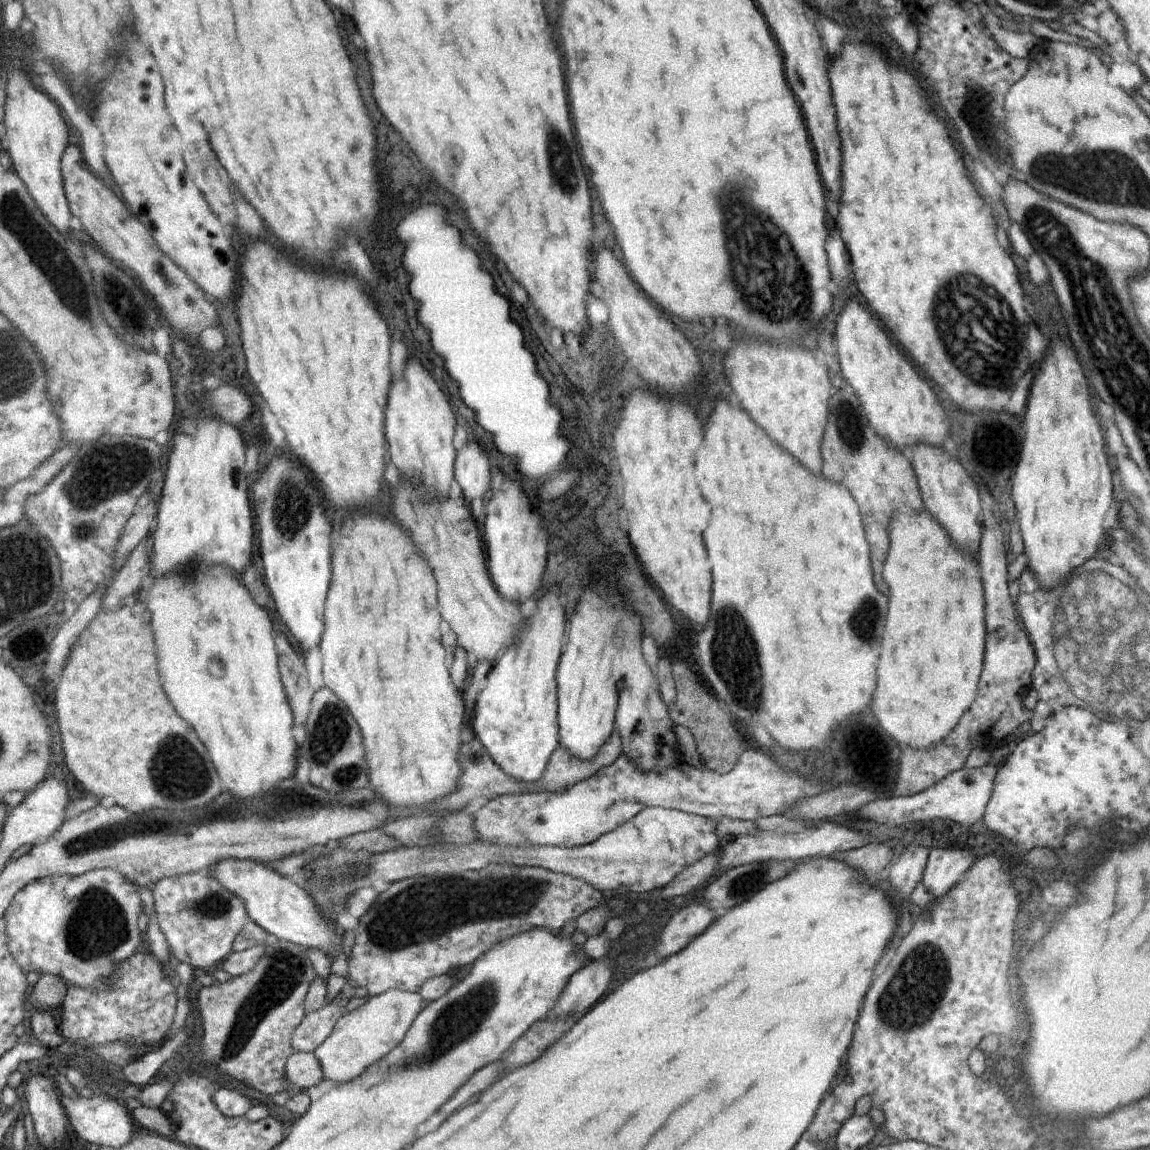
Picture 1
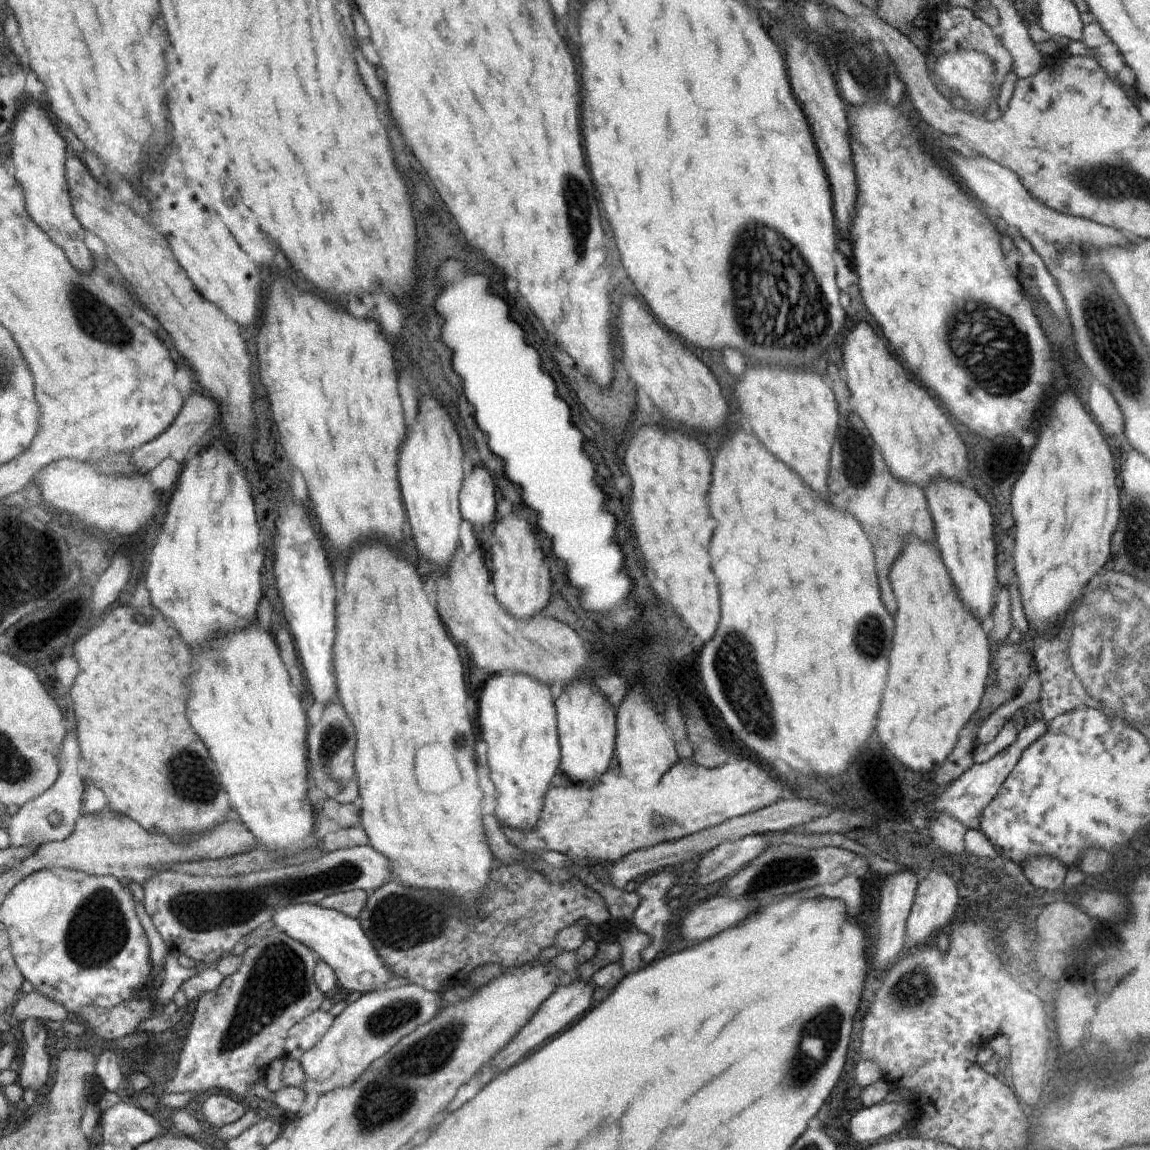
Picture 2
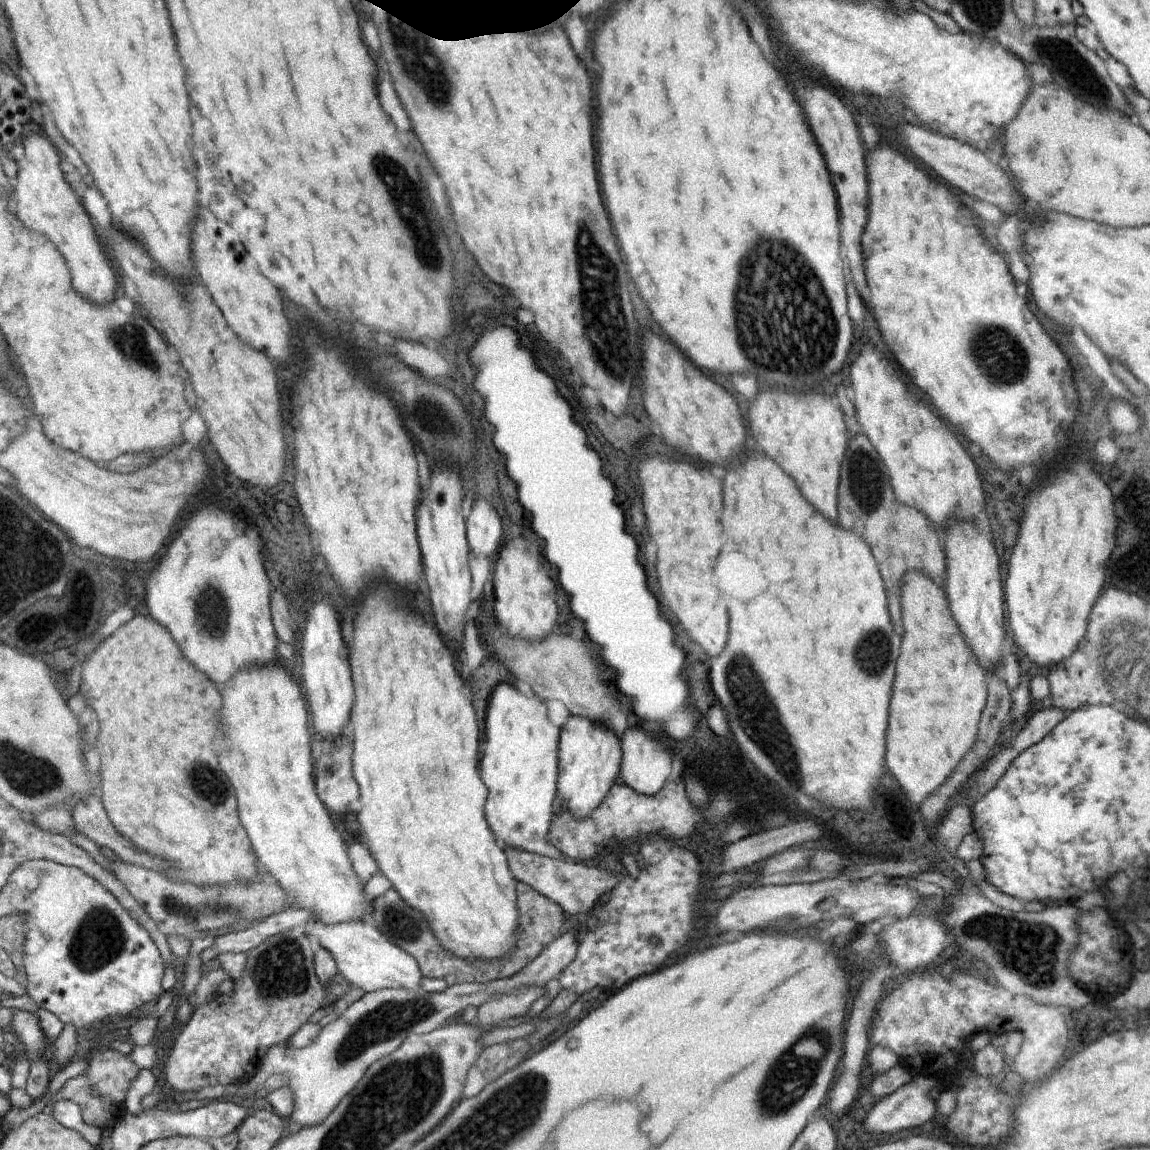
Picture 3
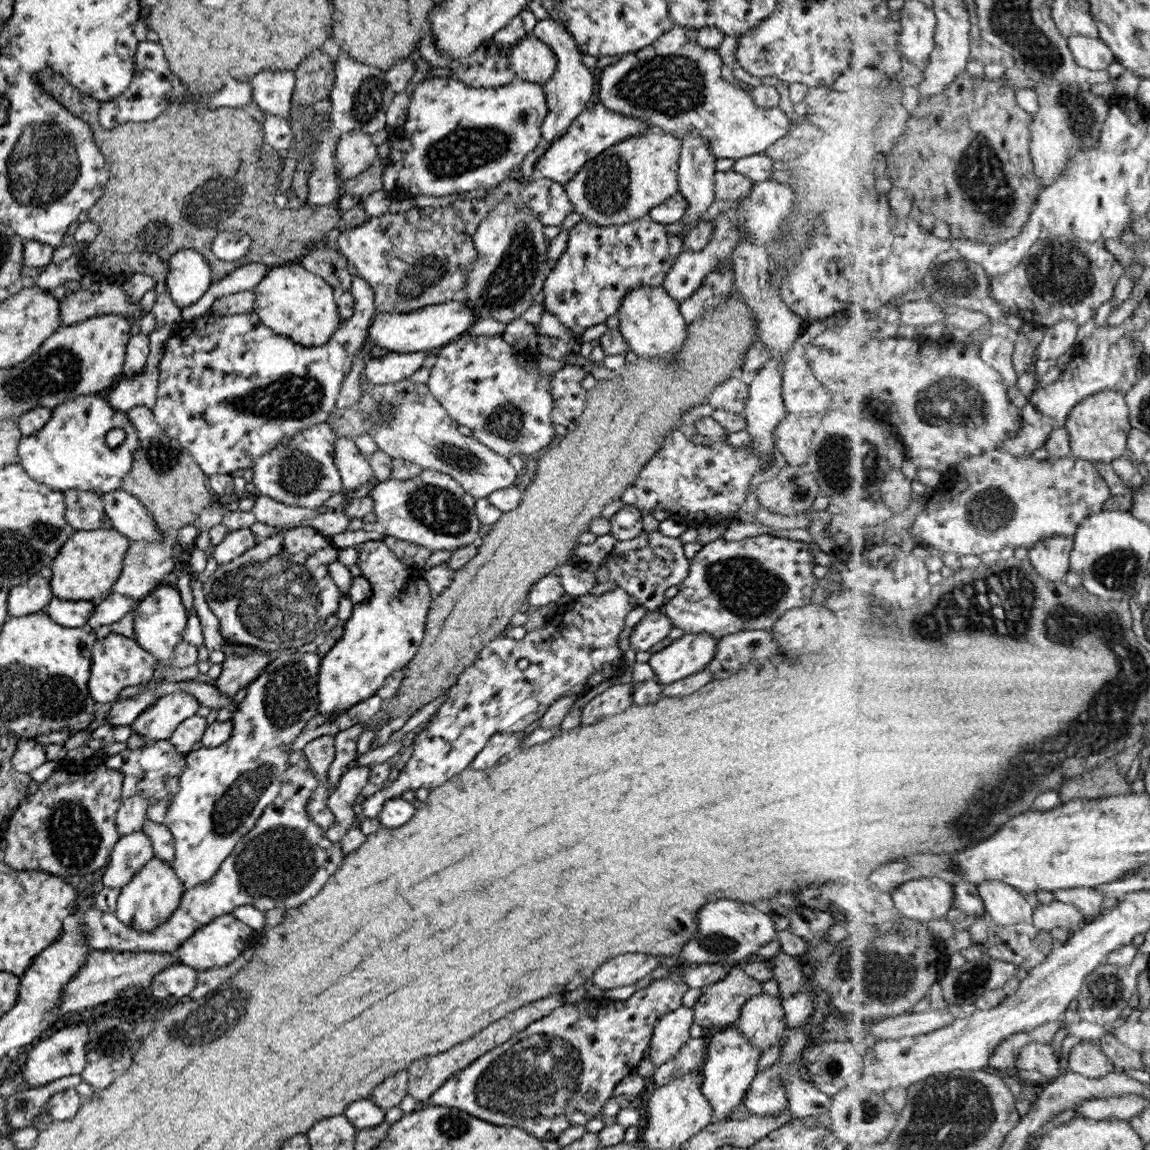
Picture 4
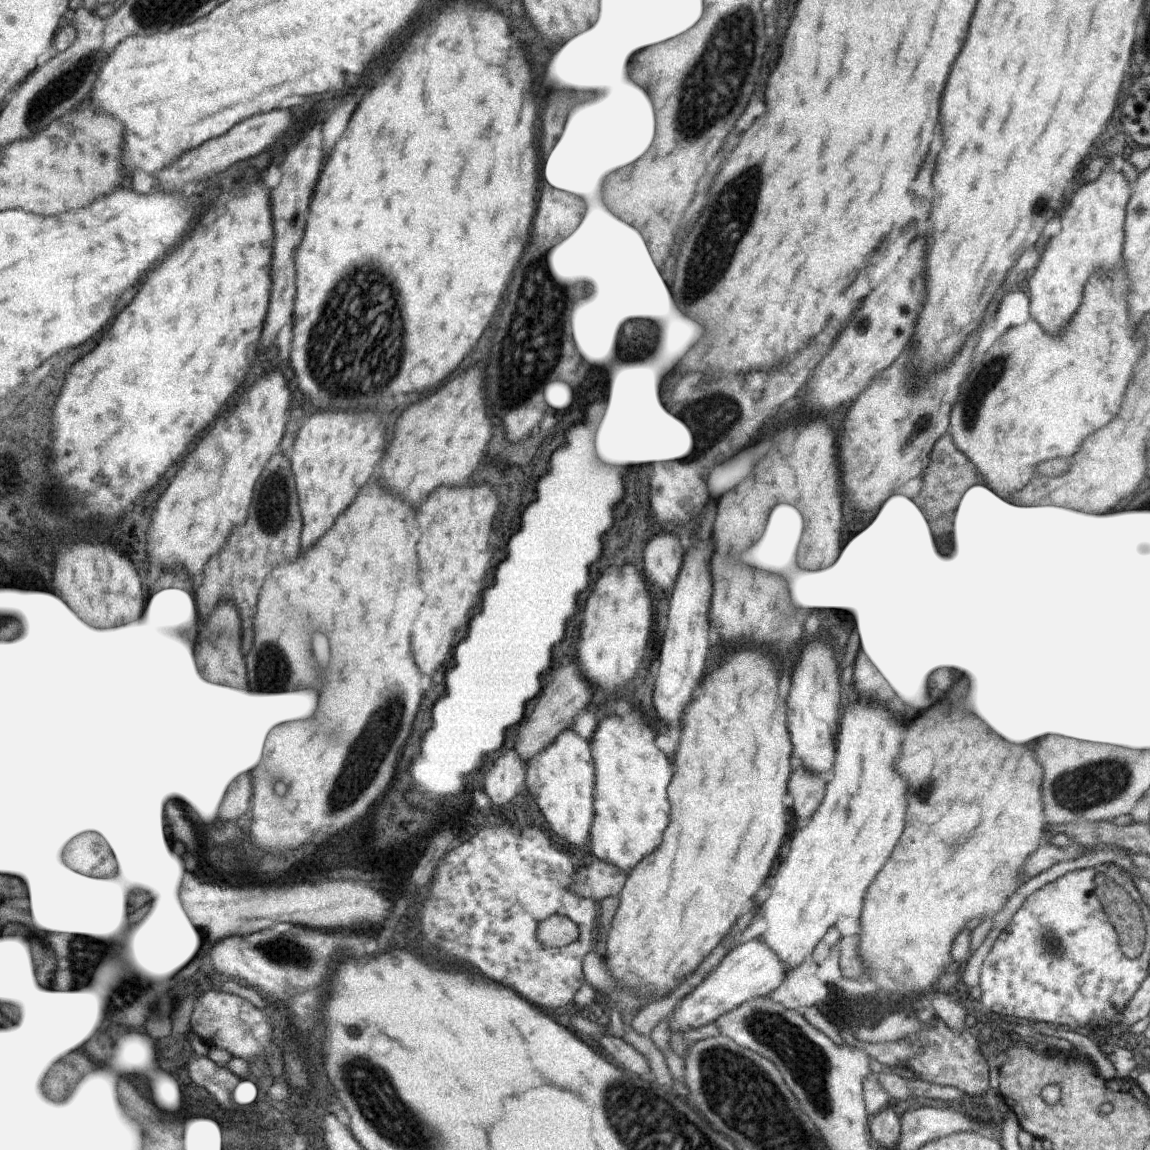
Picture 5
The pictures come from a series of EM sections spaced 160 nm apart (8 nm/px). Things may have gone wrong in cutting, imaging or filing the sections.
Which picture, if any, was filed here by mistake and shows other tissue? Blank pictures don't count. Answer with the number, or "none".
4

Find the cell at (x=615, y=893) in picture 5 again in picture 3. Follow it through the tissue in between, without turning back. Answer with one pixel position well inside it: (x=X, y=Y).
(x=570, y=883)

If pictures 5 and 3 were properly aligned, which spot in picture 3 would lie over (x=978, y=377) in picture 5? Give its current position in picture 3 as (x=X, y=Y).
(x=171, y=377)

